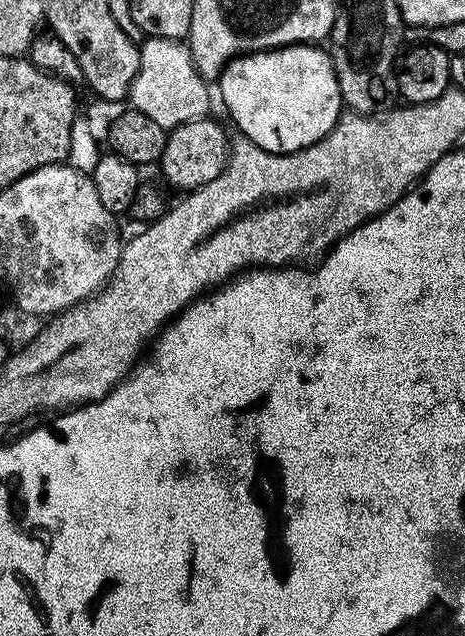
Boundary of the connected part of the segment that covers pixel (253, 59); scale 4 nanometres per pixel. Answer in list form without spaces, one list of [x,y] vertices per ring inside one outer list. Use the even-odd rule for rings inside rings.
[[[315,43],[232,57],[217,84],[238,132],[270,153],[296,153],[317,143],[338,123],[345,109],[330,52]]]

